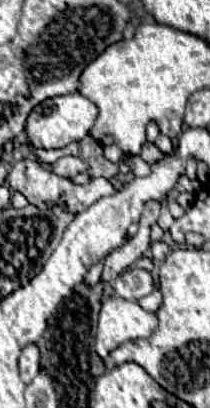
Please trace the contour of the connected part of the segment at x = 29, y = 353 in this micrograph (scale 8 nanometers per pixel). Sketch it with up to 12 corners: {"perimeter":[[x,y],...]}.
{"perimeter":[[28,344],[18,360],[20,376],[30,384],[40,372],[40,350]]}

